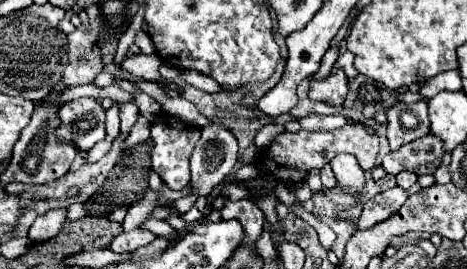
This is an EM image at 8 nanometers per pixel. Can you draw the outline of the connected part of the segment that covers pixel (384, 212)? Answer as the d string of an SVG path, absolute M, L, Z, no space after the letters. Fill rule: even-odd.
M399 186L387 190L387 192L379 192L377 196L373 196L365 206L363 206L363 214L359 218L359 230L371 228L377 222L387 220L389 216L393 216L409 198L407 190L401 190Z

